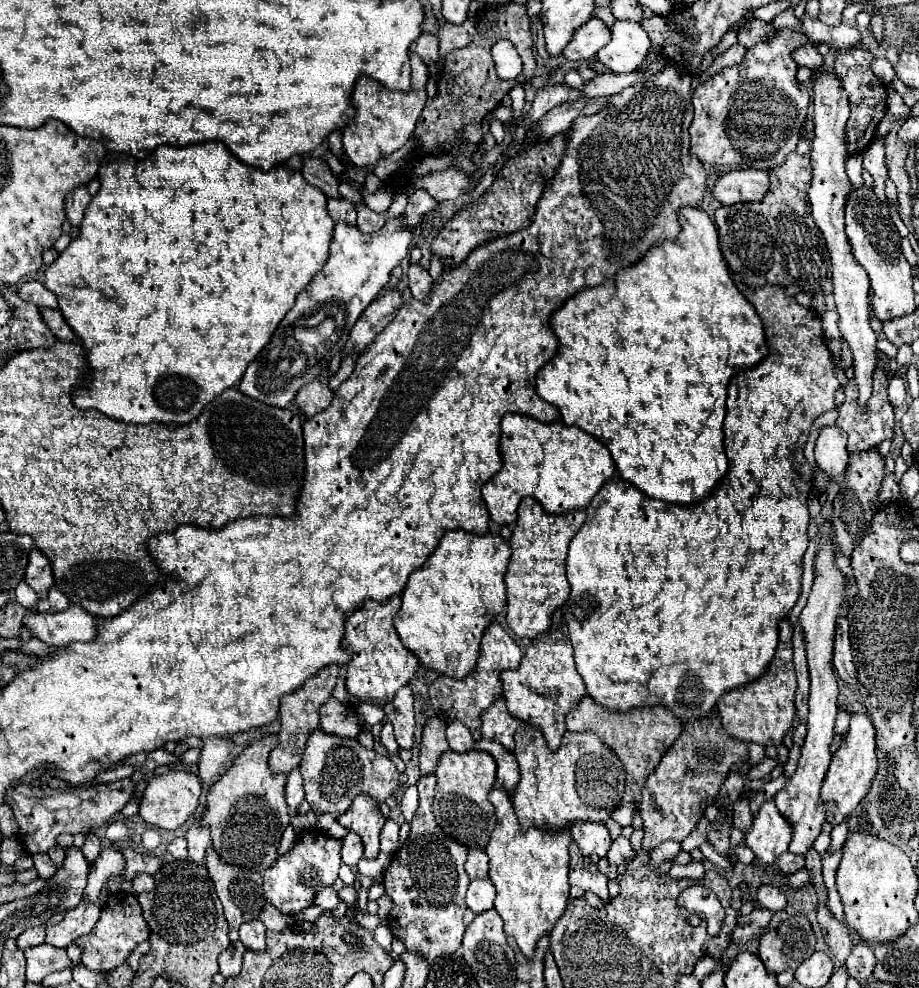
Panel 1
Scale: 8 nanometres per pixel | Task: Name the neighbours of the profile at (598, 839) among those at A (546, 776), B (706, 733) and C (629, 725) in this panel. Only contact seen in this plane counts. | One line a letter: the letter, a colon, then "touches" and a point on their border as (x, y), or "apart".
A: touches (585, 820)
B: apart
C: apart

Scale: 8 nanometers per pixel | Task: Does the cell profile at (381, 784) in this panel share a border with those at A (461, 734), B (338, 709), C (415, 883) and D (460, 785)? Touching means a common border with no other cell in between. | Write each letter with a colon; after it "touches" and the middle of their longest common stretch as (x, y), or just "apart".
A: apart
B: touches (335, 734)
C: apart
D: apart

